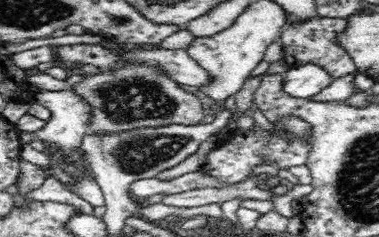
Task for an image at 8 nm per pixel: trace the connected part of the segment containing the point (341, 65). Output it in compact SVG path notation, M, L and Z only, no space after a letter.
M314 16L309 20L288 24L281 31L284 61L290 68L300 68L307 64L314 64L328 71L332 81L357 73L354 60L342 49L337 41L337 35L342 33L347 26L347 18L327 18Z

